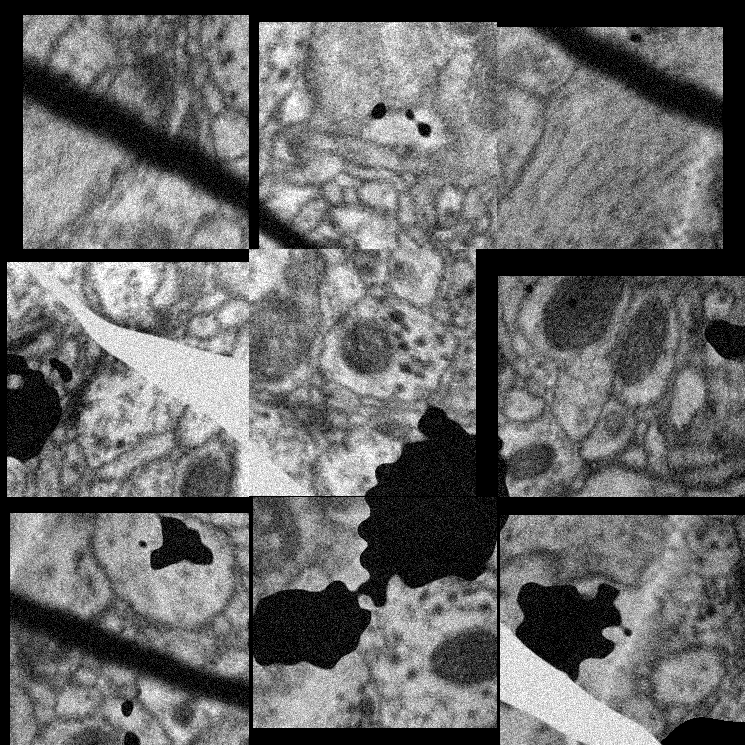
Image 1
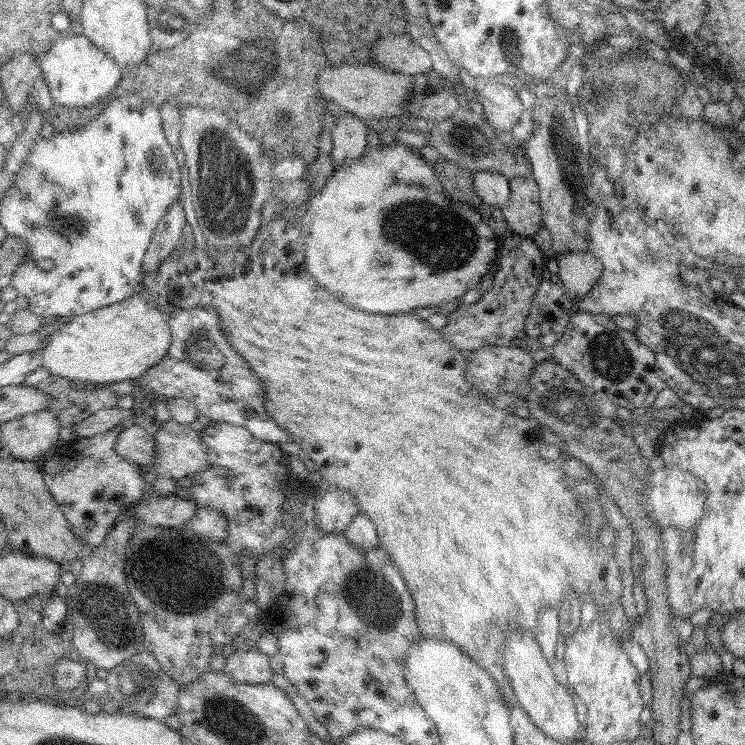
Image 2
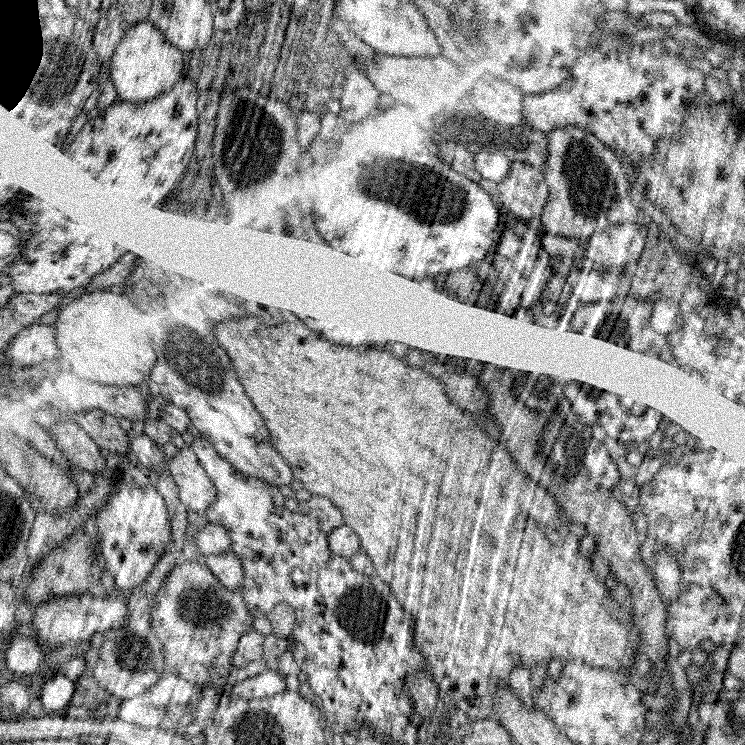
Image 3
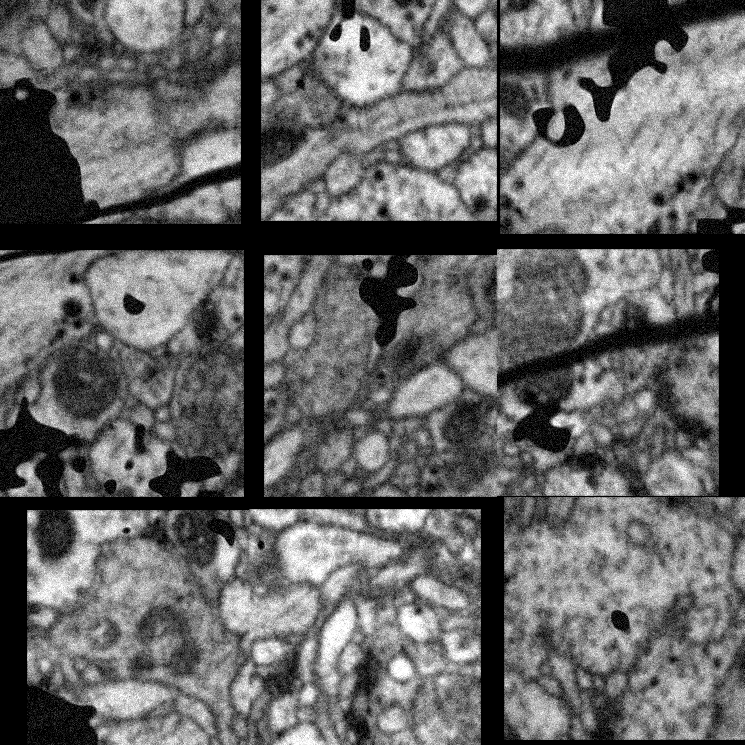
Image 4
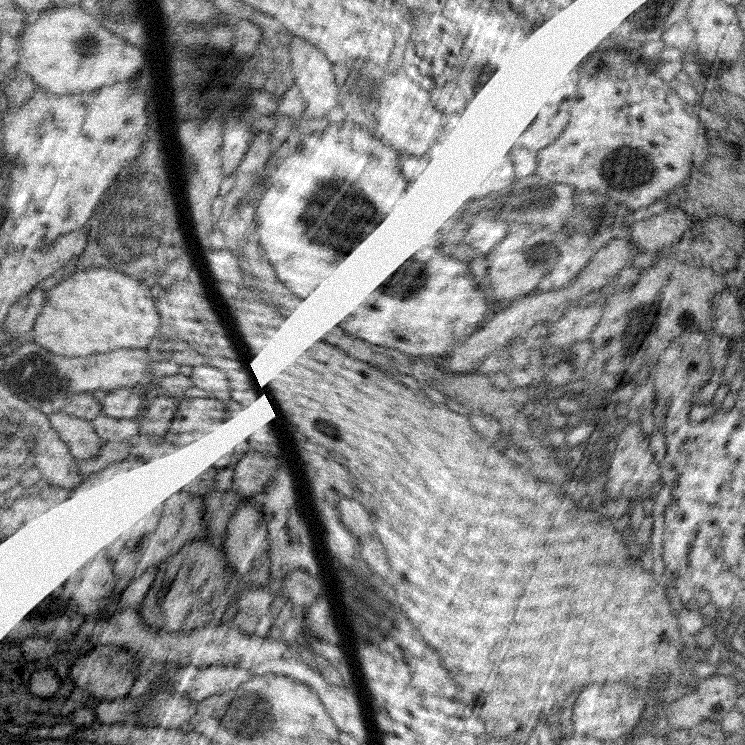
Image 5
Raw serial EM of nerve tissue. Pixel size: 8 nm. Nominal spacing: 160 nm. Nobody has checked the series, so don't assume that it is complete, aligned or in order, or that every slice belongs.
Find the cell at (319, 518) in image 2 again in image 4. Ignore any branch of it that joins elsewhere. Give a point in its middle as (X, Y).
(471, 2)

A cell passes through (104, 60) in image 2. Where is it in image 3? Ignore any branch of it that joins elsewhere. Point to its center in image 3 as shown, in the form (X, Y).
(140, 66)

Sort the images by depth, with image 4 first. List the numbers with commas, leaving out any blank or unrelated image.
4, 1, 2, 3, 5

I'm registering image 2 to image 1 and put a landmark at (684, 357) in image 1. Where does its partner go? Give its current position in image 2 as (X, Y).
(68, 636)

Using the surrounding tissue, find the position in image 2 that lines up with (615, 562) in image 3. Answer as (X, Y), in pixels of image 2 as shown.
(633, 512)

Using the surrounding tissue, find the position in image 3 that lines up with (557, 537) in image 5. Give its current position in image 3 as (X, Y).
(523, 518)

